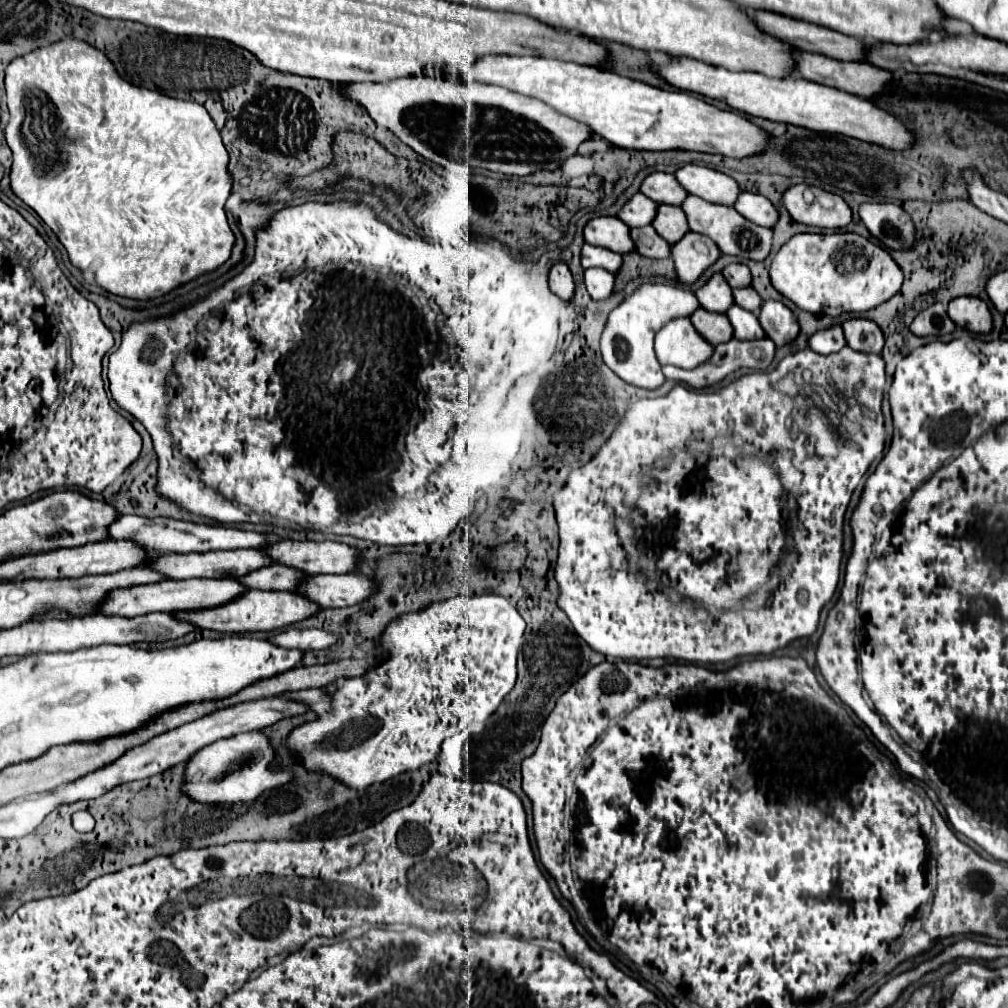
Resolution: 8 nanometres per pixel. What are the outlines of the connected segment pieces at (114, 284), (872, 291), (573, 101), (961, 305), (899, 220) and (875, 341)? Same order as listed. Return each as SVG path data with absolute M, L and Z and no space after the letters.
M63 39L43 49L35 49L25 57L13 59L7 67L5 89L7 89L7 103L9 103L9 113L11 113L11 121L5 129L7 145L13 151L11 189L23 203L27 203L43 219L45 225L51 227L51 231L67 249L71 265L75 265L81 271L95 267L95 283L101 289L105 289L111 295L147 301L147 299L163 297L165 293L171 293L179 285L185 285L201 275L207 275L219 269L231 257L235 235L227 223L227 215L223 209L233 189L233 177L227 169L229 153L221 141L221 135L213 119L209 117L203 105L193 103L193 101L185 103L185 101L161 95L157 91L133 87L131 83L123 81L117 75L113 63L105 57L103 51L87 45L85 41L75 41L75 39Z
M857 233L795 235L775 255L769 275L773 287L799 309L831 317L875 309L889 301L903 285L903 271L893 257Z
M485 55L473 65L471 77L481 83L499 85L521 95L541 99L559 113L583 121L595 131L595 135L621 149L685 149L719 153L733 159L743 159L767 151L767 137L763 137L763 129L757 129L757 125L743 115L721 111L719 107L709 105L685 91L657 89L611 71L545 57Z
M957 297L949 303L949 317L955 325L971 333L991 333L993 317L987 303L979 297Z
M865 203L859 209L861 221L865 223L865 227L869 229L869 233L873 237L877 237L885 247L889 249L897 249L897 251L907 251L913 247L915 241L915 225L911 225L911 217L907 217L907 213L893 203Z
M849 319L843 323L847 345L861 353L881 353L885 341L879 325L869 319Z

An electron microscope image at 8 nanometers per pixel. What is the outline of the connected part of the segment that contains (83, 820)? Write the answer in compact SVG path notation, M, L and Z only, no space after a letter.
M79 811L73 815L73 827L77 831L91 831L93 829L93 817L87 811Z

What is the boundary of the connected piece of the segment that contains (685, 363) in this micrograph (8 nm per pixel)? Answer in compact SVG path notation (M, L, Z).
M689 319L669 321L655 337L655 353L663 365L675 365L681 369L695 369L711 357L713 345L705 341Z

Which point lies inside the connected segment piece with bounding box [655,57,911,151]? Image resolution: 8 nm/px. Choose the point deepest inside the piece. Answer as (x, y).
(796, 101)

